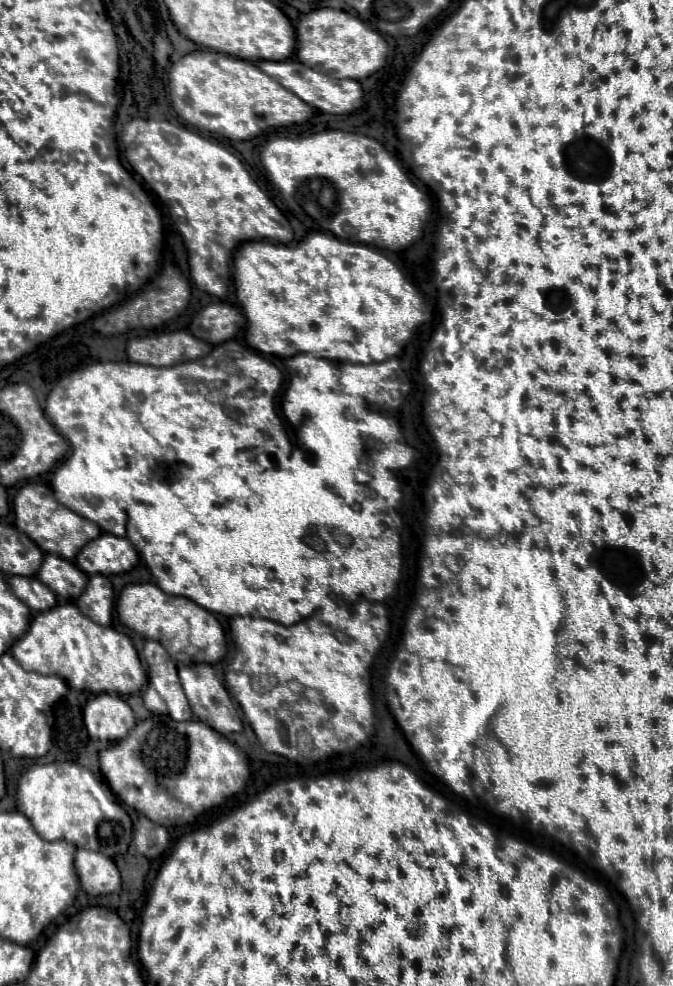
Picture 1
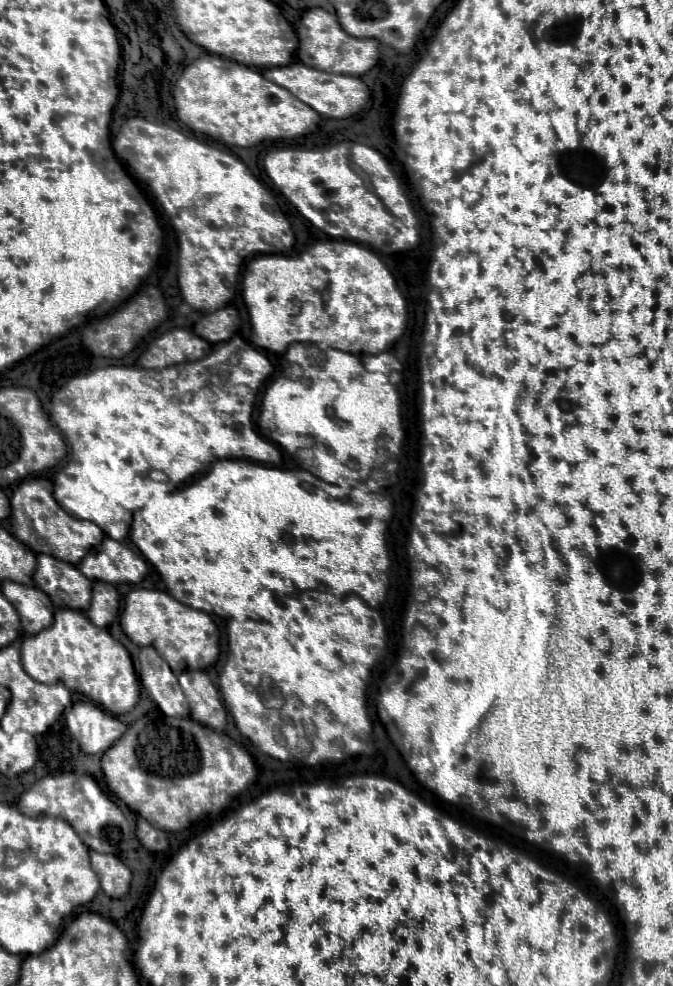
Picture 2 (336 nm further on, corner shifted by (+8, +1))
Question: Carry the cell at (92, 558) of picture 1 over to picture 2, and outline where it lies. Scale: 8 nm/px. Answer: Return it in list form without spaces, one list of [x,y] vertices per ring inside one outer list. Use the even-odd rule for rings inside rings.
[[[104,538],[98,548],[92,548],[78,564],[80,572],[90,580],[120,584],[140,582],[146,574],[146,560],[124,542]]]

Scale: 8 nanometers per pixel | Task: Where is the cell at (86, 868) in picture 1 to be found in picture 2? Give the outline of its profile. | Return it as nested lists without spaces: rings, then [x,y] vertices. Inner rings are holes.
[[[90,850],[90,864],[100,878],[100,886],[106,896],[122,898],[128,892],[132,872],[114,854],[100,854]]]

